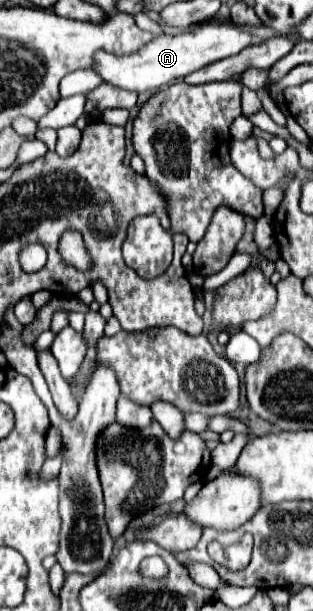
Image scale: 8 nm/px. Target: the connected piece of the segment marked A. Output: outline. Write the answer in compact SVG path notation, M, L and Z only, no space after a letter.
M204 22L204 26L196 26L194 30L186 30L178 36L166 34L162 38L154 38L148 46L140 48L132 56L114 56L114 54L106 54L106 52L98 52L94 72L100 74L104 78L104 82L122 86L124 90L156 92L164 84L172 84L176 80L182 80L190 72L200 70L202 66L208 66L222 58L234 56L250 44L252 44L252 36L242 26Z

